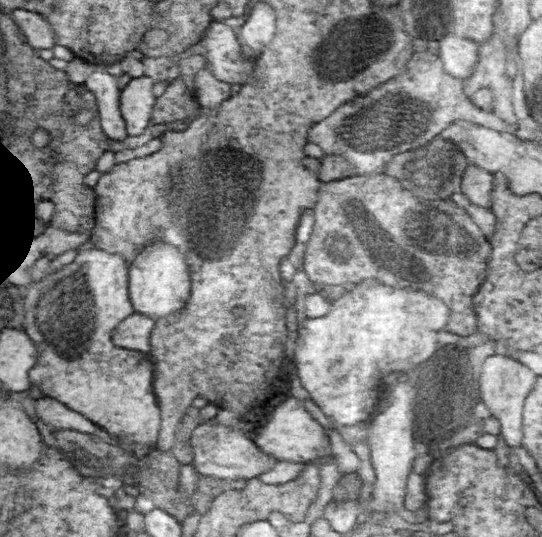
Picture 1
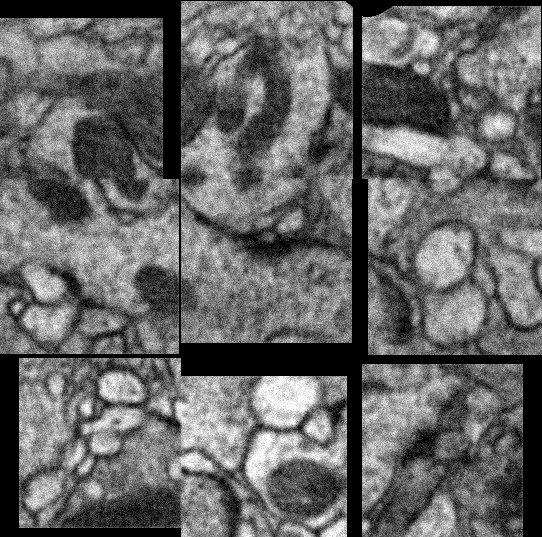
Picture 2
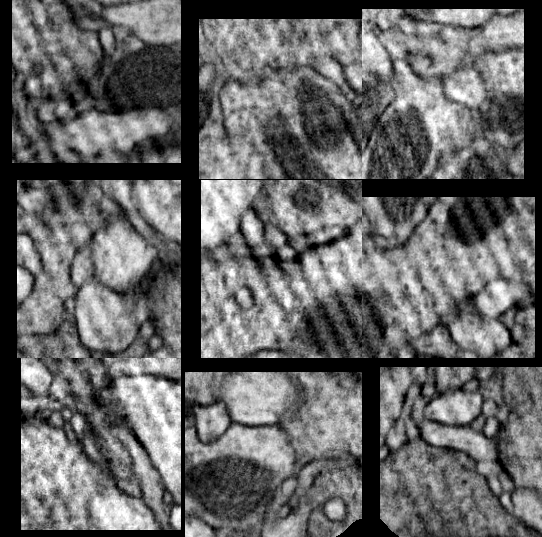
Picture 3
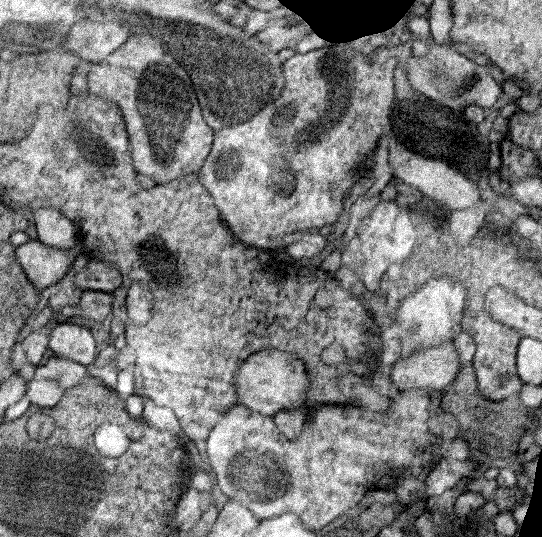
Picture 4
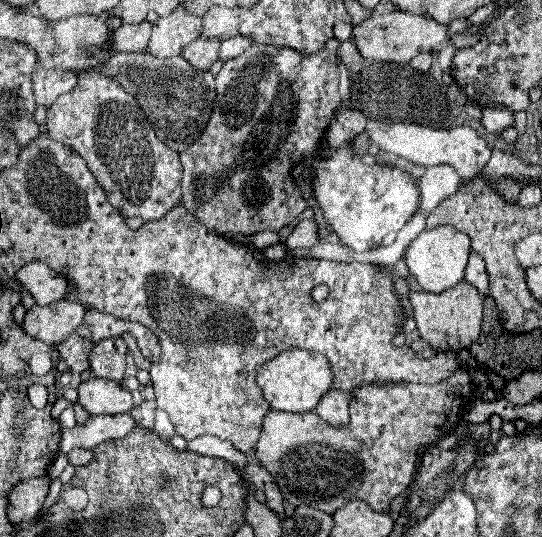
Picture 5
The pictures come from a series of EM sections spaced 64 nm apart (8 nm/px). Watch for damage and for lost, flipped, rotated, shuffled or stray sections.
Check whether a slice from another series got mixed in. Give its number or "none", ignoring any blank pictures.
none

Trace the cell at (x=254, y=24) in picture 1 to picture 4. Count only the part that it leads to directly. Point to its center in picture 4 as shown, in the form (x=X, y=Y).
(x=55, y=230)

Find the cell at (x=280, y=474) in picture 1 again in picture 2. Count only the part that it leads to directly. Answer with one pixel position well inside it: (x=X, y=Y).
(x=483, y=278)

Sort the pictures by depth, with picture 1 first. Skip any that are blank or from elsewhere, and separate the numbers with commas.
1, 3, 5, 2, 4

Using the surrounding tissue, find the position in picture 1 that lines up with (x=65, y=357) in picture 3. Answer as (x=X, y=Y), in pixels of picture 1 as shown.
(x=186, y=491)

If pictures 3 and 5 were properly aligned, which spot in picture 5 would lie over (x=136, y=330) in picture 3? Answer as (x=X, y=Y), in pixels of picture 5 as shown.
(x=421, y=329)

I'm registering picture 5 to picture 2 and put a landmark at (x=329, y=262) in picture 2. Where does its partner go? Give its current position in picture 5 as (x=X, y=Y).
(x=338, y=278)

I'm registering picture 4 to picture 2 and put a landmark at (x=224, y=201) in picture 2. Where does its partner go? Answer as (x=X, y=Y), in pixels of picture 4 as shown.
(x=249, y=208)

